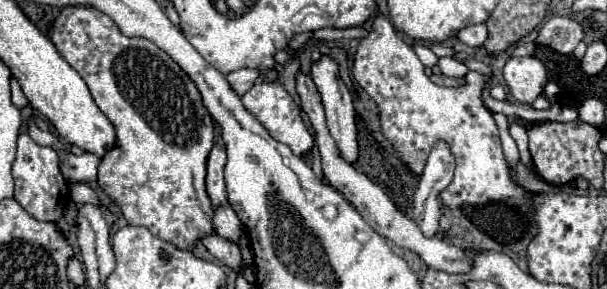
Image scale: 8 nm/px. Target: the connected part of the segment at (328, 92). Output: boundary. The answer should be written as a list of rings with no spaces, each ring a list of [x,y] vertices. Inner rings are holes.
[[[321,56],[317,62],[311,64],[311,78],[321,94],[323,106],[325,106],[325,118],[327,118],[327,128],[331,132],[331,136],[337,142],[337,148],[341,152],[341,156],[347,162],[355,162],[357,160],[357,128],[355,128],[355,108],[353,108],[353,98],[349,88],[345,86],[345,82],[339,76],[339,66],[331,56]]]

